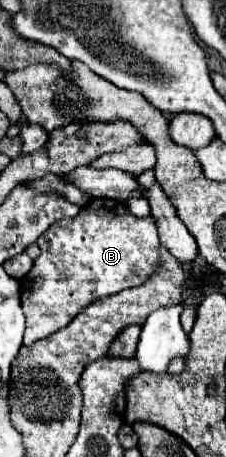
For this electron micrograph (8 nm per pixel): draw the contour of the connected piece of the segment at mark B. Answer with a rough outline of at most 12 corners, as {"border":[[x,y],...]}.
{"border":[[90,199],[40,235],[24,345],[160,263],[154,217]]}

